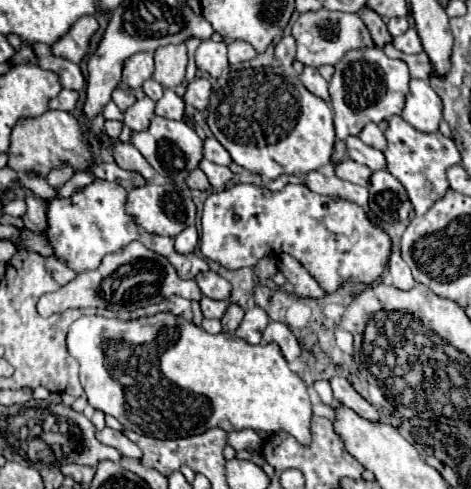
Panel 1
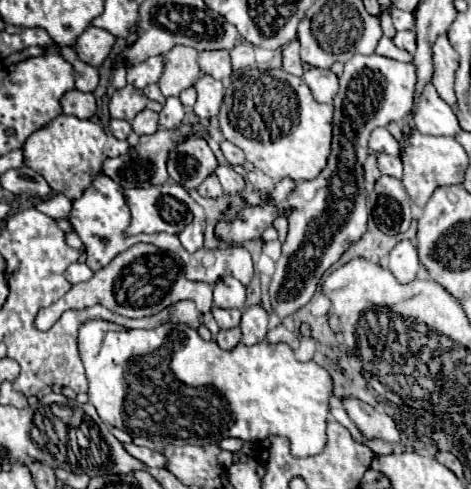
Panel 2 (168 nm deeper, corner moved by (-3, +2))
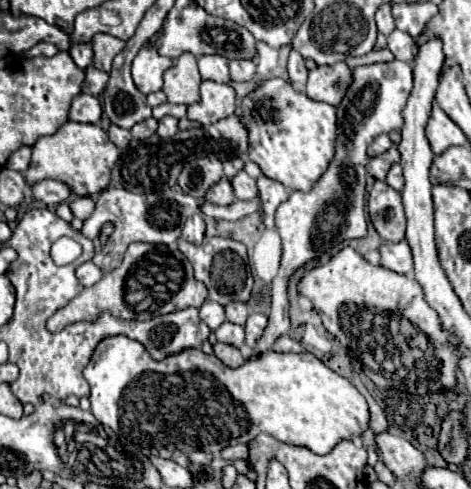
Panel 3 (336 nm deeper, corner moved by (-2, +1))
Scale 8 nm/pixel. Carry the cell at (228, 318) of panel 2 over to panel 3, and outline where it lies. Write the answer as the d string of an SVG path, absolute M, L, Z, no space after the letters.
M224 321L216 329L216 337L222 343L230 343L234 347L242 347L242 343L244 343L244 327L242 325L234 325L230 321Z

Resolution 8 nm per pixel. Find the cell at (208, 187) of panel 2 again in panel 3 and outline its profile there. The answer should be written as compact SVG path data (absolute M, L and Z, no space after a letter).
M222 177L214 187L210 187L210 191L206 193L206 201L214 203L214 205L230 205L234 201L230 181L226 177Z

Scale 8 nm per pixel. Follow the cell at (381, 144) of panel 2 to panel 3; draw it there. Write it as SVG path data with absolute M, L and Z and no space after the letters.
M378 135L378 137L374 139L374 143L368 147L368 155L370 155L370 157L380 155L380 153L388 151L392 145L394 145L394 143L390 141L390 137L388 137L388 135Z

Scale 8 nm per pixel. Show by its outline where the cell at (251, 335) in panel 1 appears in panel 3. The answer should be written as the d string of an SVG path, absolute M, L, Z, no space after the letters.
M250 313L250 315L248 315L248 321L246 321L244 329L246 329L246 345L248 345L250 349L256 347L258 339L262 337L262 331L264 331L266 323L268 323L268 317L262 315L262 313Z

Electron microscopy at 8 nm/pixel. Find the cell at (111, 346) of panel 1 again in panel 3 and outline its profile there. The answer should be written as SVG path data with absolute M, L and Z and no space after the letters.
M112 335L96 345L84 367L84 379L92 389L92 415L102 425L112 427L116 435L124 435L128 441L142 447L180 449L184 453L200 449L218 455L226 445L250 443L260 433L268 433L286 445L306 447L316 455L326 455L338 441L360 435L368 427L370 417L366 399L356 387L328 369L312 353L264 351L232 369L216 355L208 355L202 349L182 349L180 353L156 361L140 341L126 335Z

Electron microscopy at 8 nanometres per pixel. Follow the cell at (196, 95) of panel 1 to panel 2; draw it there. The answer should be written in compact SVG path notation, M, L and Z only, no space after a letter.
M201 76L195 84L197 90L197 102L195 102L195 114L201 120L215 118L219 114L219 106L223 102L223 84L211 76Z

